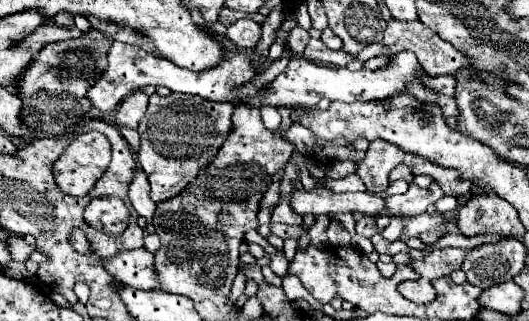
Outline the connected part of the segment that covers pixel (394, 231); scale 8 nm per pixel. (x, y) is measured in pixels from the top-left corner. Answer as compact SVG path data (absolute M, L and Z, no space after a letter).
M392 218L390 220L390 224L380 232L380 236L386 240L386 242L394 242L394 240L398 240L400 236L402 236L402 222L398 220L398 218Z

